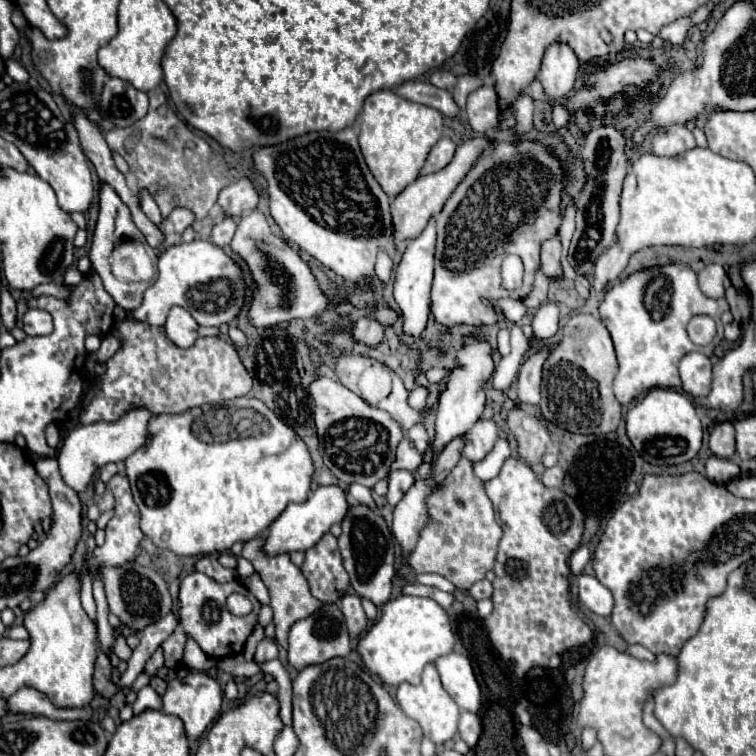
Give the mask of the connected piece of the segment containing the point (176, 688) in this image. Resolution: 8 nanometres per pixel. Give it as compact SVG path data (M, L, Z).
M190 671L184 679L168 681L168 689L162 697L162 711L180 717L184 721L184 727L190 739L198 739L208 729L208 725L220 713L220 705L222 705L220 685L202 671Z

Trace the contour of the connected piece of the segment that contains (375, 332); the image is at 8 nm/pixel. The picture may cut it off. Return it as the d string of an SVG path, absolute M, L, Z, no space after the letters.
M370 317L358 319L356 325L354 325L354 327L348 327L346 331L350 331L356 341L366 343L366 345L370 345L370 347L378 345L378 343L382 341L382 335L384 335L384 333L382 333L384 327L382 327L376 319L370 319Z

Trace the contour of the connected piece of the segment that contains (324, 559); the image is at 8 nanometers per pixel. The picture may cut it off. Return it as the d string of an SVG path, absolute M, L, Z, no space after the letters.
M326 533L314 547L306 549L302 573L306 575L310 593L322 603L336 603L348 593L348 573L342 565L336 537Z

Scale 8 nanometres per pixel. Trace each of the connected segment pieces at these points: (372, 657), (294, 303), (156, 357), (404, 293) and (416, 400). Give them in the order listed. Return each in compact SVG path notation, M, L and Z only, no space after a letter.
M400 595L382 607L380 619L362 635L358 651L364 665L374 671L386 685L400 685L404 681L418 685L424 665L454 649L454 633L448 613L430 597Z
M258 209L246 213L238 229L234 233L234 239L230 243L232 251L238 253L250 267L254 281L258 283L258 289L252 299L250 307L250 321L256 327L272 327L282 321L292 319L306 319L322 313L332 301L320 291L316 277L312 275L306 261L288 245L282 243L272 231L266 221L266 215Z
M122 321L116 325L114 335L122 341L122 347L108 361L108 369L98 381L86 391L80 409L80 423L90 425L98 421L118 421L134 405L144 405L154 413L184 413L186 409L200 407L204 403L220 403L248 395L252 389L252 379L238 359L236 347L222 337L198 337L196 345L190 349L180 349L168 341L162 327L150 327L136 321Z
M434 219L426 225L426 229L410 241L406 247L398 267L396 267L396 277L394 277L394 301L400 309L404 327L402 331L410 337L420 337L426 329L428 313L430 313L430 285L434 277L434 245L436 245L436 227Z
M414 387L410 391L410 395L408 395L410 407L414 407L414 409L420 411L424 407L424 403L426 403L426 395L428 395L428 389L426 387Z

